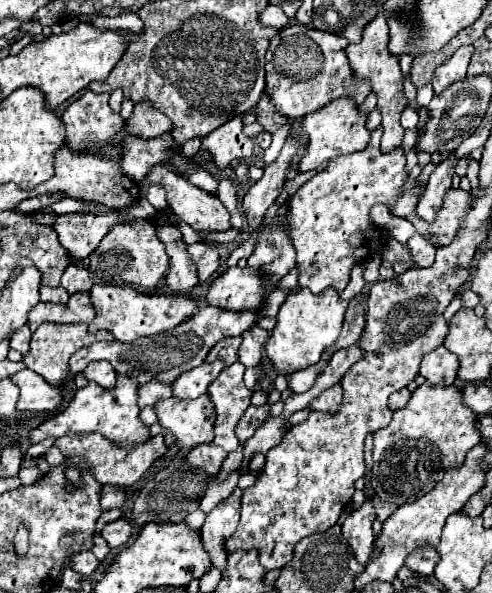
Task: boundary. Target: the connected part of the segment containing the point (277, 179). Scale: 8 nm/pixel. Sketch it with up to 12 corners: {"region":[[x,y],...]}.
{"region":[[287,139],[275,163],[243,197],[245,217],[259,225],[279,197],[297,153]]}

